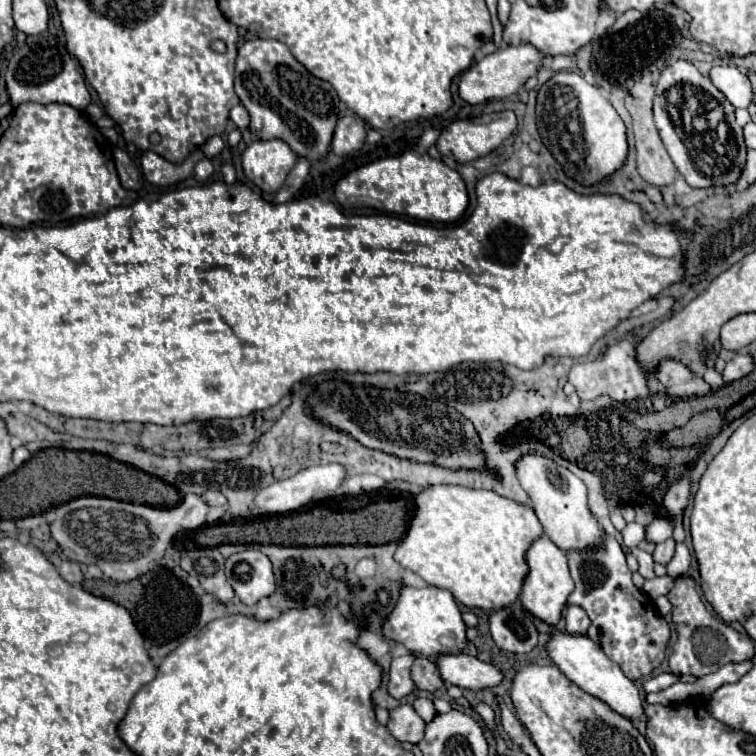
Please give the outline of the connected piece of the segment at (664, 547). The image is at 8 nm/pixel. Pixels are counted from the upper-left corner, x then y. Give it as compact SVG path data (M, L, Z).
M669 538L661 544L657 544L657 548L653 552L653 560L659 562L659 564L667 564L673 558L673 554L675 554L675 540Z

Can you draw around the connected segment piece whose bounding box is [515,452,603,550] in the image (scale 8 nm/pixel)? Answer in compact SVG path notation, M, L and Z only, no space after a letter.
M537 452L523 454L515 462L515 470L517 470L517 478L523 490L533 500L533 510L545 534L561 550L591 546L591 542L599 542L599 538L603 538L603 530L599 528L597 520L587 508L587 488L575 474L571 474L567 468L555 464L551 458L537 454Z

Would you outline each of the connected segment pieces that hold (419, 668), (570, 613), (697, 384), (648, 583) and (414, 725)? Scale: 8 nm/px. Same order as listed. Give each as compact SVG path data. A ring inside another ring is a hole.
M415 656L415 662L411 666L411 680L419 690L437 690L443 686L443 680L439 678L439 672L435 670L435 664L425 656Z
M567 606L565 620L567 620L567 632L571 634L585 634L591 624L591 620L587 618L587 612L579 606Z
M663 360L657 368L657 378L667 386L669 396L705 396L711 386L703 378L695 378L691 370L675 360Z
M669 576L655 577L645 581L642 591L651 599L655 600L662 595L667 595L674 586L674 582L675 579Z
M401 704L389 712L387 730L399 740L399 742L411 742L417 744L423 738L425 722L417 716L413 706Z

